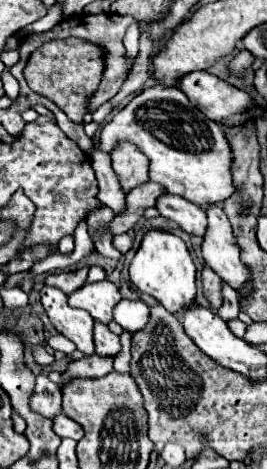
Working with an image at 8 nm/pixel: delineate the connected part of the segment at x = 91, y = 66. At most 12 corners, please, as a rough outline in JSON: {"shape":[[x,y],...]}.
{"shape":[[48,41],[24,69],[28,87],[82,123],[104,49]]}

